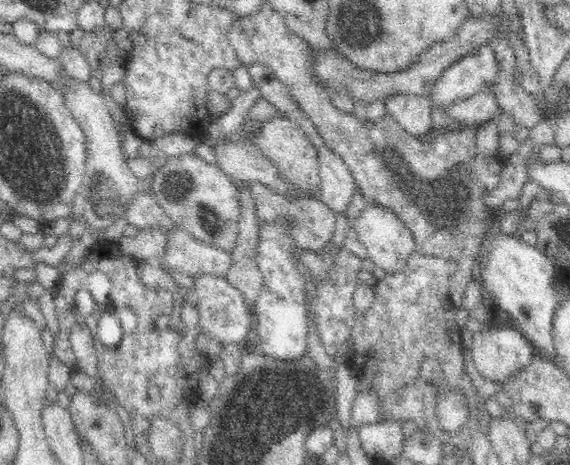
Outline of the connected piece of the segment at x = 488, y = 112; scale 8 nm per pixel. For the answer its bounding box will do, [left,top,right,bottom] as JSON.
[445,92,501,127]

